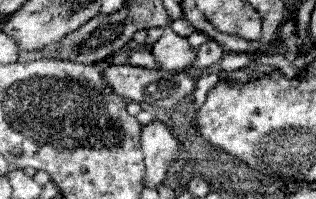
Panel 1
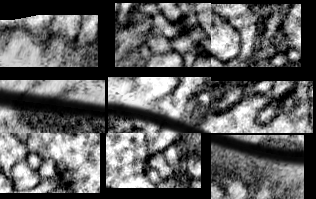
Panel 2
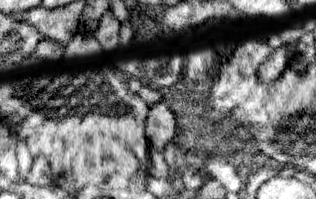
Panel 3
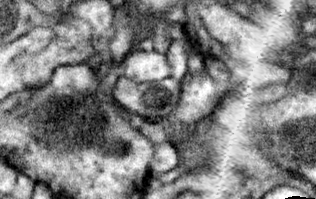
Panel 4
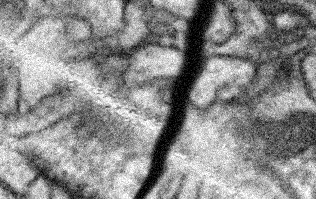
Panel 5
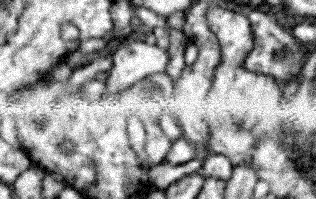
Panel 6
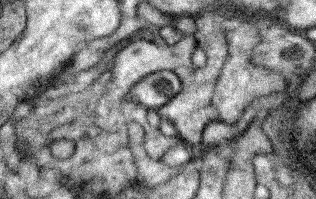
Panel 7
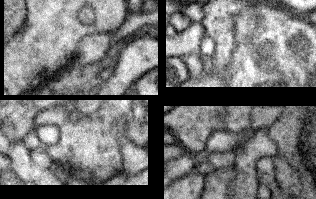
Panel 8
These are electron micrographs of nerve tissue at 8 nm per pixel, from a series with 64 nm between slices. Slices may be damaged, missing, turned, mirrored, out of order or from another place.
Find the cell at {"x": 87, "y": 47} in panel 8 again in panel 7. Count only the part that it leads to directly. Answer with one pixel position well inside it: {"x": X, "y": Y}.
{"x": 87, "y": 59}

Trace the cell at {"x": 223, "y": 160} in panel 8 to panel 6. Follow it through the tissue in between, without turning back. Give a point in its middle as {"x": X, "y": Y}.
{"x": 216, "y": 166}

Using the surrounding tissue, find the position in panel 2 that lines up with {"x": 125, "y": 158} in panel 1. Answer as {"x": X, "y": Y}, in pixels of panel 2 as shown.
{"x": 125, "y": 135}

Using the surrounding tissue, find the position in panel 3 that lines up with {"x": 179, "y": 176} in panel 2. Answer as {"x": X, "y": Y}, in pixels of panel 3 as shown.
{"x": 178, "y": 186}

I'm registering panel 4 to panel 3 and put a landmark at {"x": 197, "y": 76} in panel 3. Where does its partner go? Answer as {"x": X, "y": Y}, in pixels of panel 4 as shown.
{"x": 196, "y": 105}

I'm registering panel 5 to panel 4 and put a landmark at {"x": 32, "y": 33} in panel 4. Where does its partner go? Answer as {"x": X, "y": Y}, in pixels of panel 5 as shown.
{"x": 40, "y": 27}

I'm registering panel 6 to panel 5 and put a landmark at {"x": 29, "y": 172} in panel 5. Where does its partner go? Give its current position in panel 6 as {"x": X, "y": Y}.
{"x": 20, "y": 163}

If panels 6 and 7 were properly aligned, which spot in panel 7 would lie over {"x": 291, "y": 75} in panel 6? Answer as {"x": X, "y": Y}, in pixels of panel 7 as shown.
{"x": 299, "y": 68}

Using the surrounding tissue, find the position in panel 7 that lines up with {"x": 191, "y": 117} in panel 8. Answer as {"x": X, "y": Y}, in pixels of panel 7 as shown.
{"x": 187, "y": 107}

